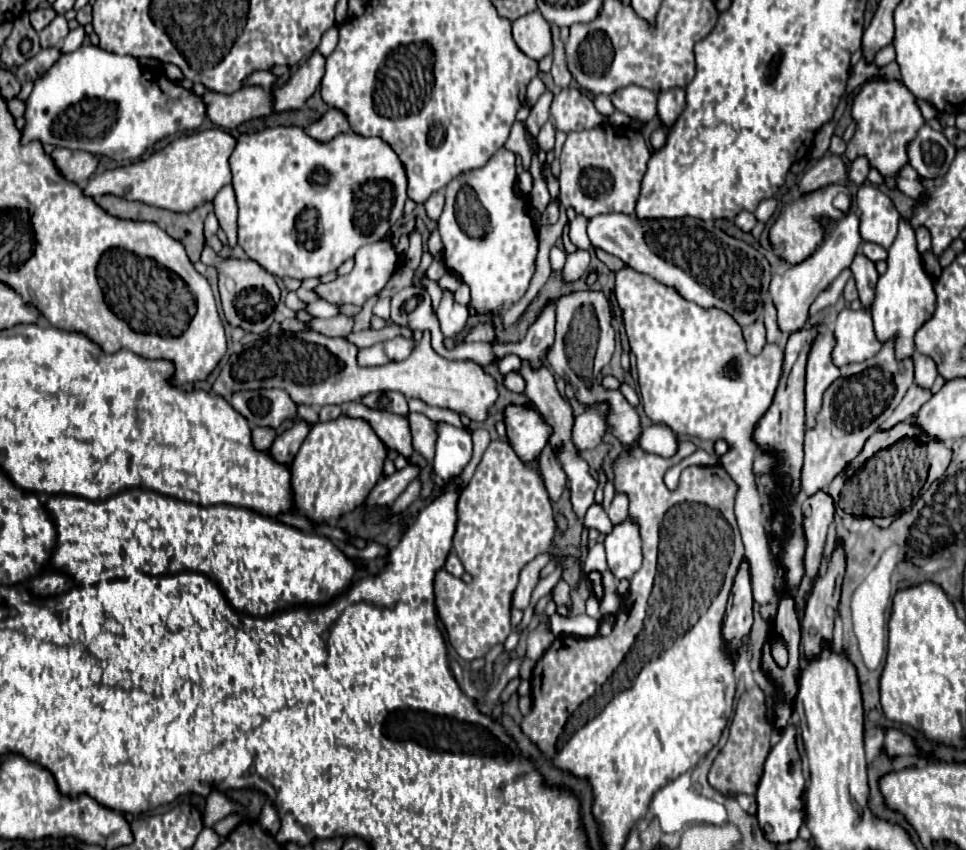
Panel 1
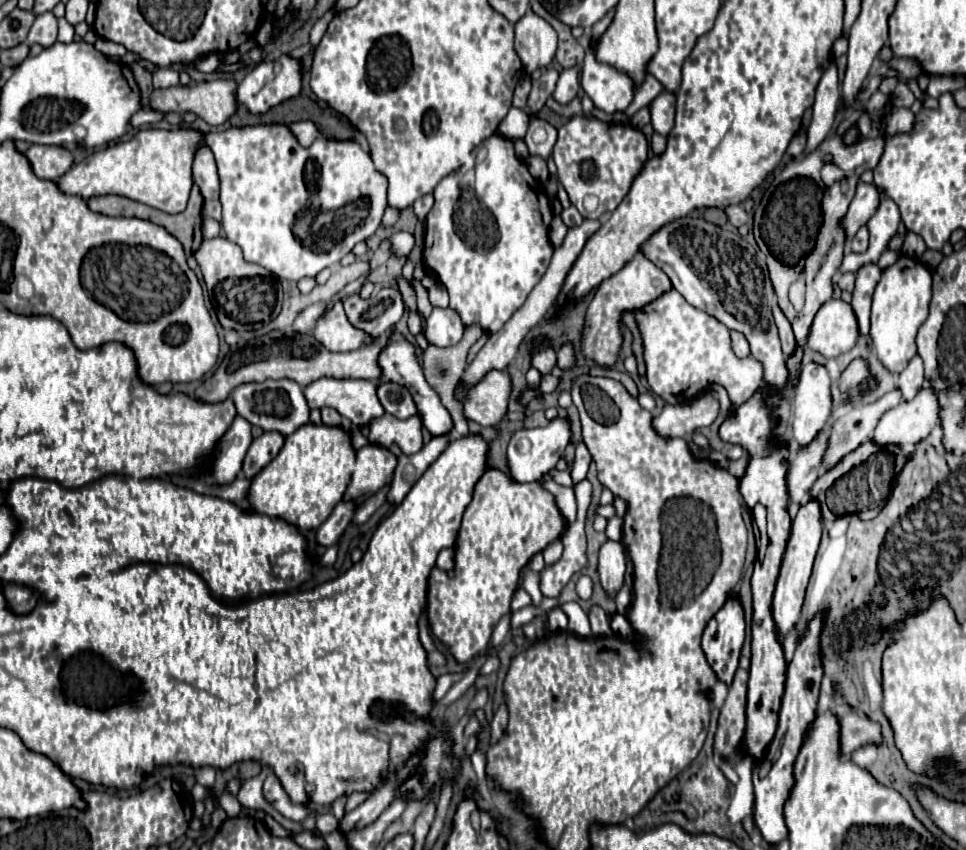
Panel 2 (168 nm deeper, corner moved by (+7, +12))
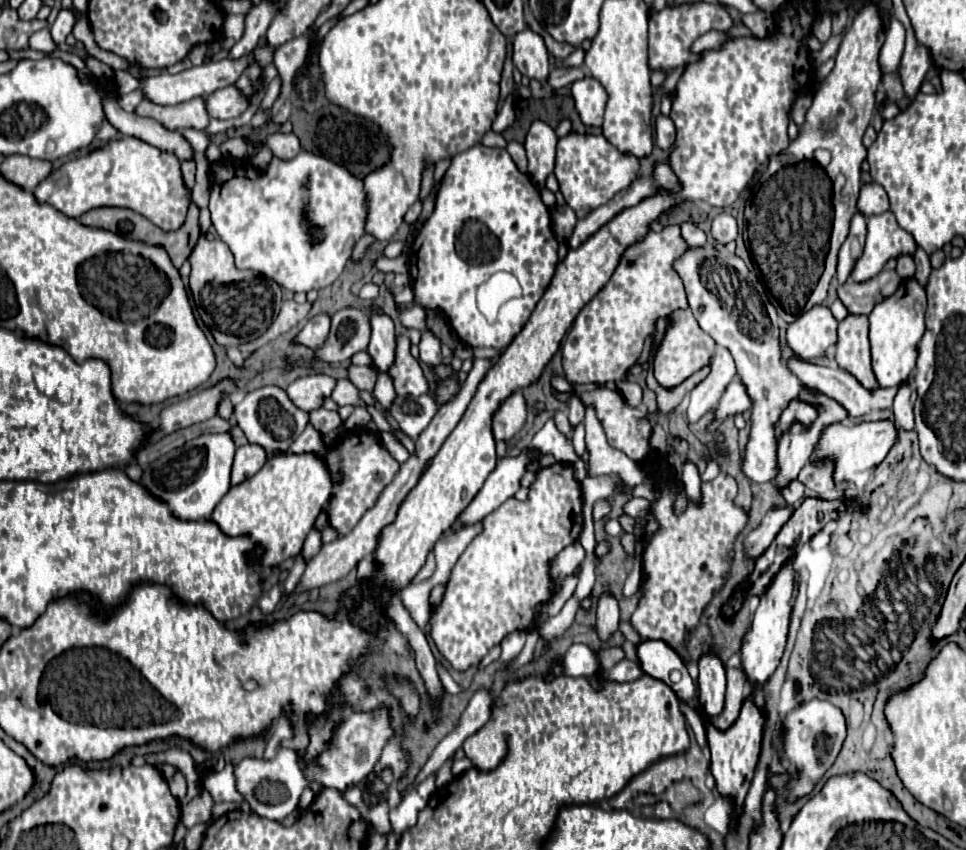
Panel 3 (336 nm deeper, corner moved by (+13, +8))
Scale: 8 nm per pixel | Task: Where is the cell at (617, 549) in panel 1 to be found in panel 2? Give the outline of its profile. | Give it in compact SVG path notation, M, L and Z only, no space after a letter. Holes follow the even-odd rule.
M606 540L600 546L598 572L600 572L602 588L606 590L608 596L614 596L620 590L624 582L624 572L626 572L626 552L622 542Z

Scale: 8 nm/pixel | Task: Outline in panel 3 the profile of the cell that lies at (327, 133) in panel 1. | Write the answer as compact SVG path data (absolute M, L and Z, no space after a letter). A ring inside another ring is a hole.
M270 134L264 140L264 146L268 146L272 150L272 154L278 156L280 160L290 160L302 150L300 142L294 134Z

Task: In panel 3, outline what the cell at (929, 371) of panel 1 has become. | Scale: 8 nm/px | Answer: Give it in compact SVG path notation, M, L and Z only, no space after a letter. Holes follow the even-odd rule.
M908 378L908 384L904 384L894 398L894 420L902 430L914 430L914 414L912 414L912 404L910 404L910 384L912 384L912 380Z

